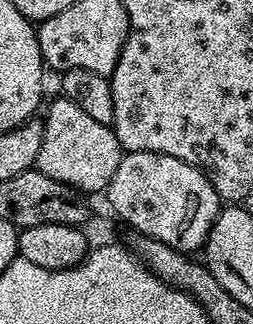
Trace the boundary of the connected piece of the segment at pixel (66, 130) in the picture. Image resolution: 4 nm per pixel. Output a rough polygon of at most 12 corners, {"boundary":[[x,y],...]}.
{"boundary":[[56,96],[34,169],[90,196],[124,148],[114,129]]}

